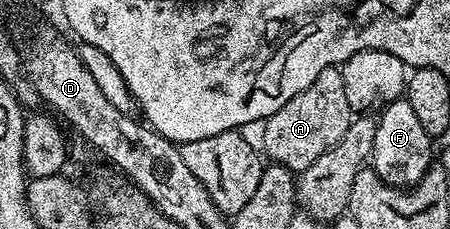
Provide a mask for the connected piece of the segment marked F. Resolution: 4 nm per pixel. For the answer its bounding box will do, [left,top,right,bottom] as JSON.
[370,98,433,189]

